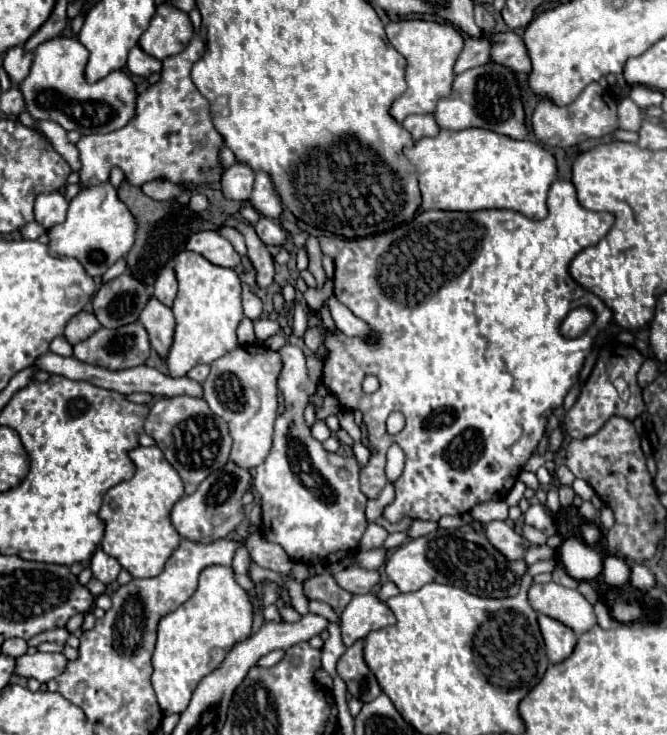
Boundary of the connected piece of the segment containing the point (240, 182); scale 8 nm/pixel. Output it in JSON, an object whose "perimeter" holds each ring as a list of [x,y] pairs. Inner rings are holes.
{"perimeter":[[[236,162],[222,174],[222,192],[230,200],[248,200],[254,186],[254,170]]]}

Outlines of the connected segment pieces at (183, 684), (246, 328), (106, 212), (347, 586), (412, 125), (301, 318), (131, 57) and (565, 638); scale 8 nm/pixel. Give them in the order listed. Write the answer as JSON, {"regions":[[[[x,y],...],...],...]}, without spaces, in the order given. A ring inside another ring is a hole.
{"regions":[[[[208,566],[200,574],[194,596],[158,624],[158,642],[152,656],[152,686],[166,714],[186,710],[198,682],[214,672],[234,644],[252,632],[252,604],[248,592],[236,582],[230,566]]],[[[244,318],[244,322],[242,322],[240,328],[238,328],[238,342],[240,342],[242,346],[250,346],[250,344],[254,344],[254,340],[256,340],[256,336],[254,336],[254,326],[252,326],[252,322],[250,322],[248,318]]],[[[110,182],[88,186],[70,200],[66,222],[48,230],[50,254],[70,256],[82,262],[90,276],[102,276],[118,258],[126,256],[134,244],[136,218],[128,206],[118,198],[116,188]]],[[[352,564],[350,568],[336,574],[336,582],[350,594],[368,594],[374,590],[374,586],[378,586],[380,572],[376,568],[368,570],[358,564]]],[[[414,114],[414,116],[408,116],[402,124],[414,136],[414,140],[426,138],[426,136],[436,136],[438,130],[440,130],[432,114]]],[[[296,304],[294,306],[294,324],[292,324],[292,334],[294,336],[298,336],[298,338],[302,338],[304,336],[304,332],[306,332],[306,312],[302,310],[302,306],[300,304]]],[[[134,46],[128,54],[128,70],[136,76],[150,76],[162,70],[162,62],[150,54],[146,54],[140,46]]],[[[544,614],[538,616],[538,624],[542,630],[544,642],[546,642],[548,660],[552,664],[566,660],[576,646],[576,634],[568,626],[564,626],[562,622],[558,622],[550,616],[544,616]]]]}

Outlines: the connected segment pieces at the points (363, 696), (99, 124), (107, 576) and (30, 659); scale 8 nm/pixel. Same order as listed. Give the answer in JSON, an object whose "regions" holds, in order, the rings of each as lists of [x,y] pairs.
{"regions":[[[[356,640],[352,646],[346,648],[346,652],[338,660],[338,674],[346,682],[348,692],[354,698],[360,698],[362,702],[374,700],[382,690],[376,682],[376,676],[370,672],[370,668],[364,662],[364,640]]],[[[52,38],[40,44],[34,50],[34,56],[30,74],[20,84],[26,110],[34,120],[52,120],[64,130],[78,130],[80,134],[108,134],[126,126],[126,122],[134,118],[136,84],[132,78],[122,70],[114,70],[108,78],[94,84],[86,82],[84,68],[88,62],[88,50],[76,38]]],[[[96,550],[94,552],[94,556],[90,560],[90,568],[92,568],[94,578],[100,580],[100,582],[104,582],[104,584],[114,582],[116,576],[118,576],[118,572],[122,570],[122,566],[118,564],[118,560],[112,558],[112,556],[108,556],[102,550]]],[[[36,652],[34,656],[24,654],[16,660],[16,674],[24,678],[36,678],[38,682],[48,682],[62,674],[66,668],[66,656],[64,654],[44,654]]]]}

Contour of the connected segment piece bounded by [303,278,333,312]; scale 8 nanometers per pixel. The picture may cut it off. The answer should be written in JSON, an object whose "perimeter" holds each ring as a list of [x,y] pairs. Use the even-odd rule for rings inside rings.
{"perimeter":[[[328,278],[322,290],[307,288],[303,295],[308,307],[312,311],[319,312],[322,305],[330,298],[332,294],[333,294],[333,281],[332,279]]]}

